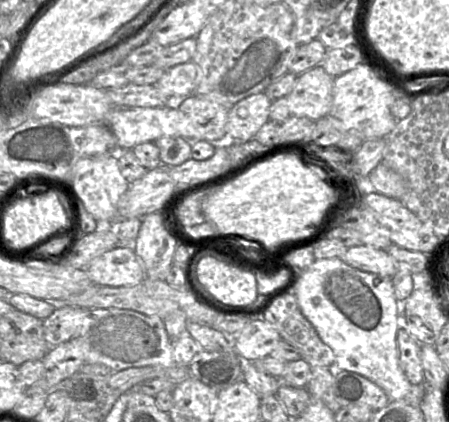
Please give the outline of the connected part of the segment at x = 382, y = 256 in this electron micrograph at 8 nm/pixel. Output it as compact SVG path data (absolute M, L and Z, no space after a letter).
M360 245L347 249L341 258L346 264L363 272L382 277L393 277L397 273L397 263L386 249L376 249Z

